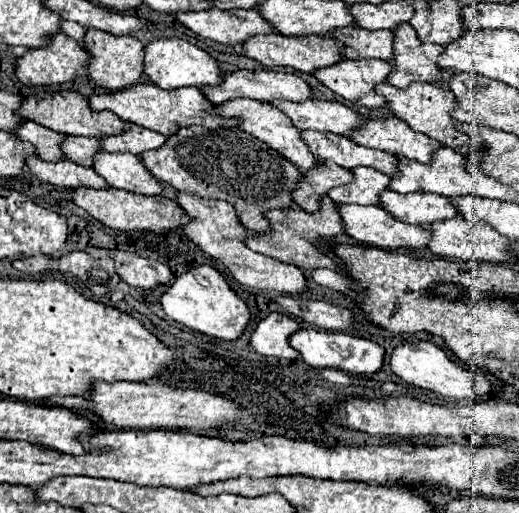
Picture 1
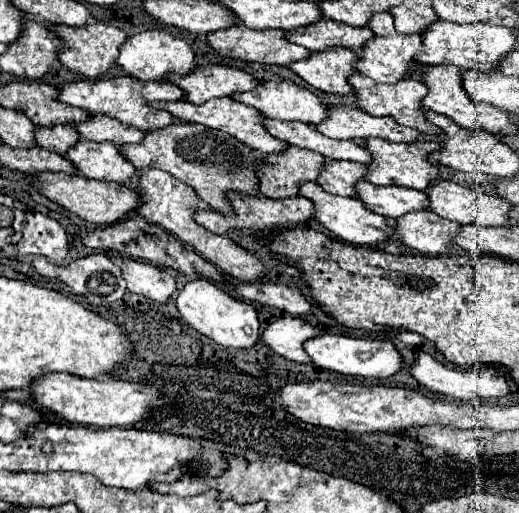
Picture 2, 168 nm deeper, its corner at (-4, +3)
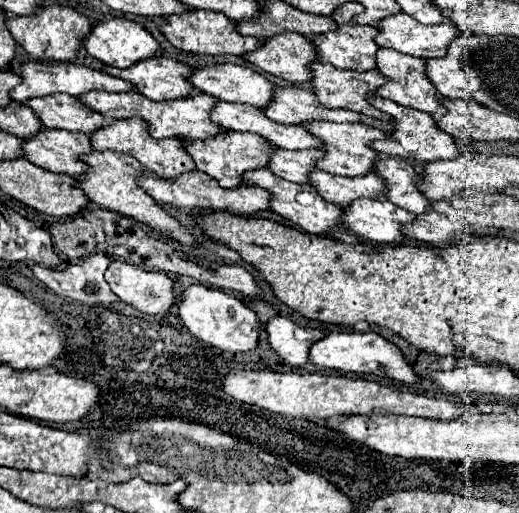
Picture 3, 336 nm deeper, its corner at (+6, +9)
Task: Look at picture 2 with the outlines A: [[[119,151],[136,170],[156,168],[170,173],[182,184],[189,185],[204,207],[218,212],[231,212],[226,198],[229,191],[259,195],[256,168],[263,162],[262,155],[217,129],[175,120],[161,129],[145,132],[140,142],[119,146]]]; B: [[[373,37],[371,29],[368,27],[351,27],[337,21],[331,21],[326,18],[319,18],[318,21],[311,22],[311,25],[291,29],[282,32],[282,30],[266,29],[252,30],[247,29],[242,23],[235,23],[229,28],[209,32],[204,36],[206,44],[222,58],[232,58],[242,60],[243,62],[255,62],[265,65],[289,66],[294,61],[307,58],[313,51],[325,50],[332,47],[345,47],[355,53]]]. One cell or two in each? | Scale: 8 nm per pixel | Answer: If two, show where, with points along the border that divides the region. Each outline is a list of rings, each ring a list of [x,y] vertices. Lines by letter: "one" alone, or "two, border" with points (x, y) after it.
A: one
B: two, border (284, 32), (283, 36), (285, 38), (310, 51)

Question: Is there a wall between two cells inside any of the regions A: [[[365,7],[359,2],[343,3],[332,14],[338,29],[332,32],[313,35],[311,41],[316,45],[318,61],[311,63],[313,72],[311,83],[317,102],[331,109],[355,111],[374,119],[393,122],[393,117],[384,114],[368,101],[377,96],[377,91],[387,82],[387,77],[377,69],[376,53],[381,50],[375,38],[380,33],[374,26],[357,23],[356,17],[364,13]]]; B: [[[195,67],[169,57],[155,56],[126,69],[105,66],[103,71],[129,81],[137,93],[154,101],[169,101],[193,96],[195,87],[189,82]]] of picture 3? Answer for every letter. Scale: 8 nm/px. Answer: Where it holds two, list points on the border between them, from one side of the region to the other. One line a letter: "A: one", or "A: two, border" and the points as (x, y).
A: two, border (317, 61), (350, 70), (364, 71), (371, 68), (376, 69)
B: one

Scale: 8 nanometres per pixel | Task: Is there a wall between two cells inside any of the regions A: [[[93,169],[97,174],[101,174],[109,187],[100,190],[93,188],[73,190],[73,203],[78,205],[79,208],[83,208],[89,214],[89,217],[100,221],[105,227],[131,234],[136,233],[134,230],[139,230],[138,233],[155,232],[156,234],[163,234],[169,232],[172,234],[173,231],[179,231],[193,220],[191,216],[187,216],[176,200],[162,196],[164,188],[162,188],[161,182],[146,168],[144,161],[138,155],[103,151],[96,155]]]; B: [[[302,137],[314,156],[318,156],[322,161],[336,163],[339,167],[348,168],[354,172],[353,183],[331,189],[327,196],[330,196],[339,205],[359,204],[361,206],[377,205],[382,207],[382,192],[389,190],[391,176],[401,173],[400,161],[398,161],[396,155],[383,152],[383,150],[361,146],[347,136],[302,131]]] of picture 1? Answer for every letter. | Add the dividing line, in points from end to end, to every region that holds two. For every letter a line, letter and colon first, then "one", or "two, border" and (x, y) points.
A: two, border (109, 187), (118, 187), (146, 195), (161, 195)
B: two, border (353, 171), (358, 166), (363, 165), (383, 171), (390, 176)

